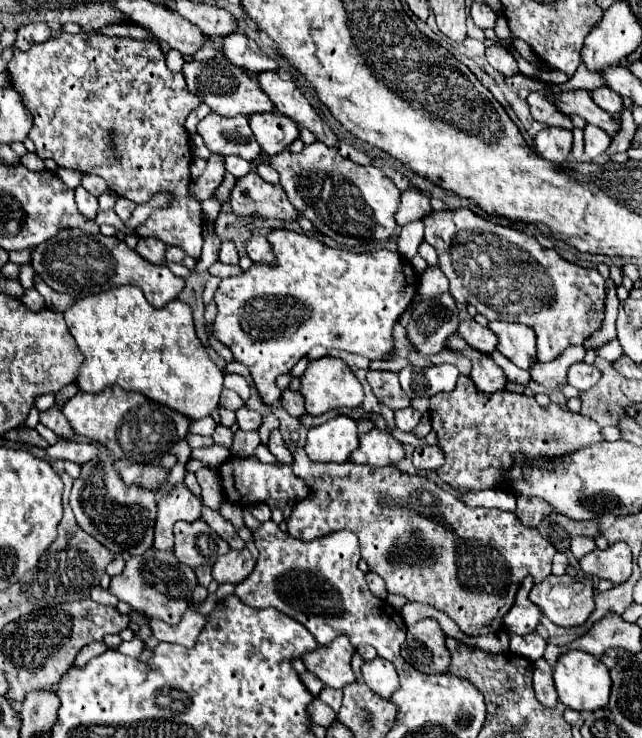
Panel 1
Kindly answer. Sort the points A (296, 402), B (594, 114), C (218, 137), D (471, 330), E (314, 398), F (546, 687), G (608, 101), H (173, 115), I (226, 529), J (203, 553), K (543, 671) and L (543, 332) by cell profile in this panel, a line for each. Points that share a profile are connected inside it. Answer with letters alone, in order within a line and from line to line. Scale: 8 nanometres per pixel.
A
B
C
D
E
F K
G
H
I
J
L

